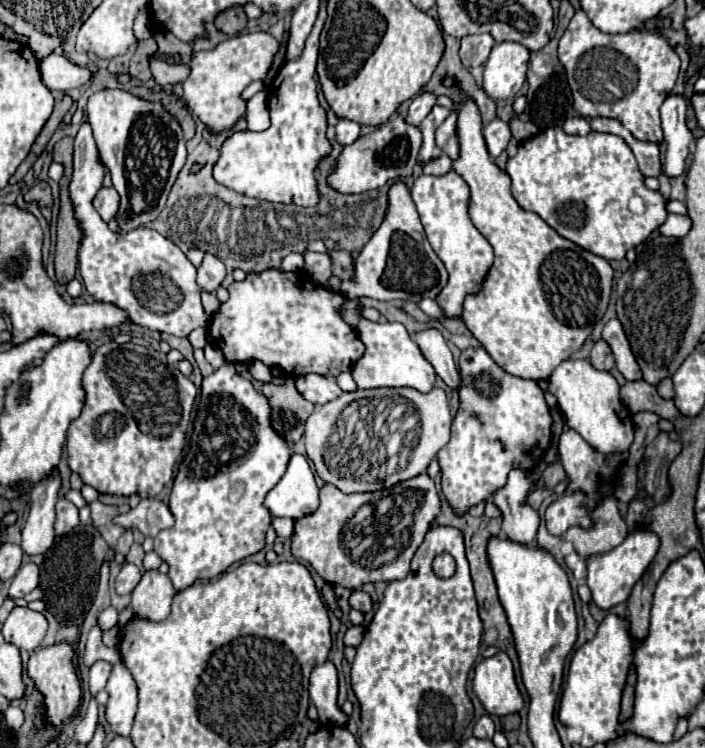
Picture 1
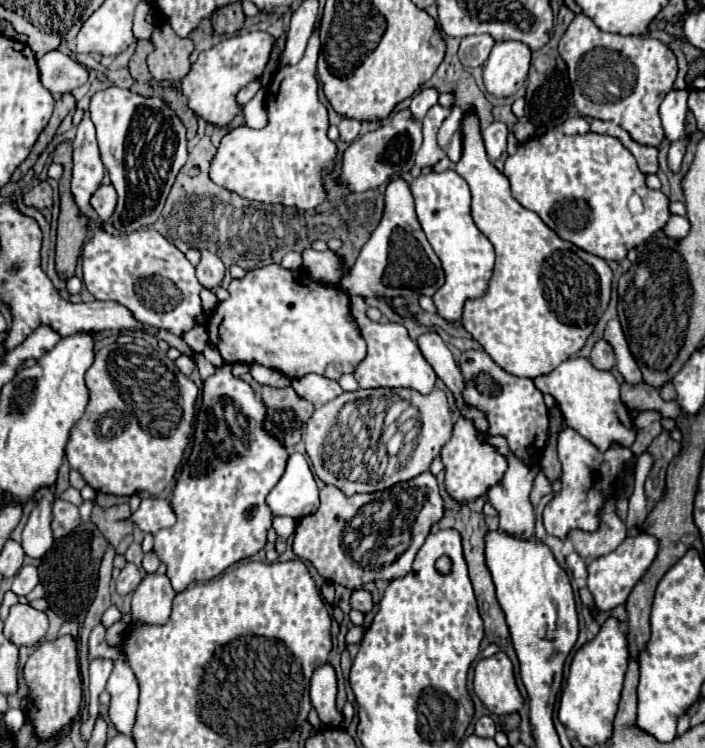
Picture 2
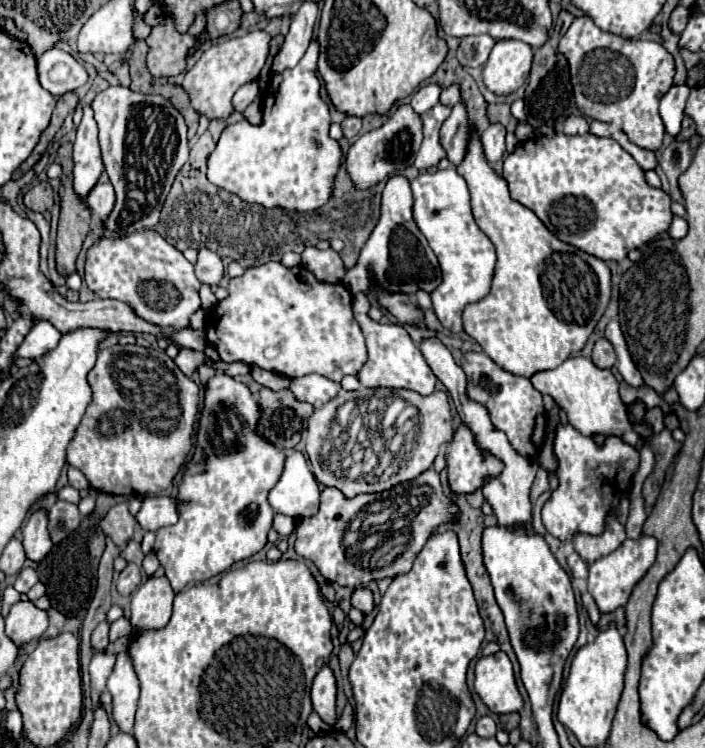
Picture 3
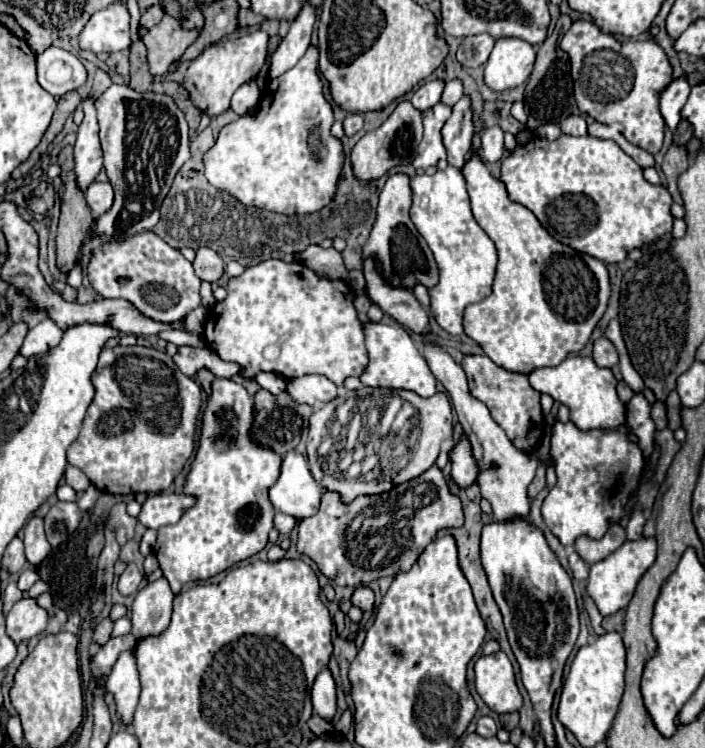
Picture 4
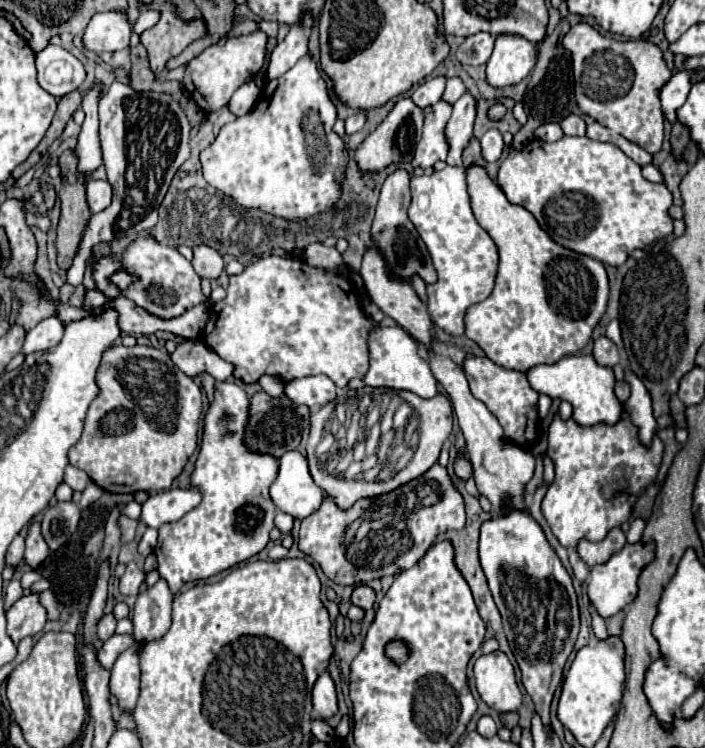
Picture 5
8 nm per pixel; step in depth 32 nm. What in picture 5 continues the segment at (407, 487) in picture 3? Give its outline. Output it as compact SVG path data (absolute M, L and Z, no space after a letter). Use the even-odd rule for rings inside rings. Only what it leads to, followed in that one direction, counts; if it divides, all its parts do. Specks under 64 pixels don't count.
M434 464L428 472L424 472L420 478L400 486L394 492L388 492L384 496L376 496L372 500L360 500L356 502L350 510L342 512L334 506L334 502L330 498L324 498L322 506L308 518L302 520L300 526L300 540L298 540L298 548L312 556L312 560L318 562L318 566L322 568L322 572L336 584L364 584L368 580L374 578L382 578L388 574L398 574L396 566L400 570L412 568L426 552L428 548L434 544L436 536L448 530L460 530L466 524L466 510L464 510L464 500L462 494L458 492L450 472L446 466L442 464ZM396 506L408 506L410 516L402 516L396 518Z

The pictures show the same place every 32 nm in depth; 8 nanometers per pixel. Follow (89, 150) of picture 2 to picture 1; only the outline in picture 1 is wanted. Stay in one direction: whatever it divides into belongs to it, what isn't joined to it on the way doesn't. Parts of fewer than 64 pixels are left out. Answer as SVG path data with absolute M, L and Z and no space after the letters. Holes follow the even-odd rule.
M82 122L74 138L74 176L70 182L70 198L76 218L84 230L80 246L80 272L86 290L98 302L112 302L128 312L134 324L186 338L194 328L206 326L208 316L200 302L196 268L184 252L168 238L152 228L136 228L126 234L114 234L92 206L92 198L102 188L104 166L92 136L92 126Z

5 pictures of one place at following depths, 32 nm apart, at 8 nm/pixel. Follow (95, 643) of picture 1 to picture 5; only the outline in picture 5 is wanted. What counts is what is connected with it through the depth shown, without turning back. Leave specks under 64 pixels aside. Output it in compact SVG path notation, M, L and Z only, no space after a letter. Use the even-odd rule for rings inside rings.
M106 614L98 624L98 638L108 640L114 634L114 630L116 630L116 618L114 614Z

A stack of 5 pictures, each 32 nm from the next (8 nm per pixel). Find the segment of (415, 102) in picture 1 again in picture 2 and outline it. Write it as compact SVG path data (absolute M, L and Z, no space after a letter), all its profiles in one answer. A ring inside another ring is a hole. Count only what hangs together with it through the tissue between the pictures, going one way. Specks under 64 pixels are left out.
M422 88L418 94L412 96L410 110L412 110L414 118L422 120L424 114L426 114L434 104L438 104L438 90L436 90L436 88Z

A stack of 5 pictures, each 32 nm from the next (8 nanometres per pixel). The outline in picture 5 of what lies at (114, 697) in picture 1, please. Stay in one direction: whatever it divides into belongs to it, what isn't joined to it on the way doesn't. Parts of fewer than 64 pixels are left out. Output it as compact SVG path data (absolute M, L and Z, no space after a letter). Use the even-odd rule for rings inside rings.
M140 644L124 650L112 666L110 692L118 698L120 708L132 710L140 692Z

